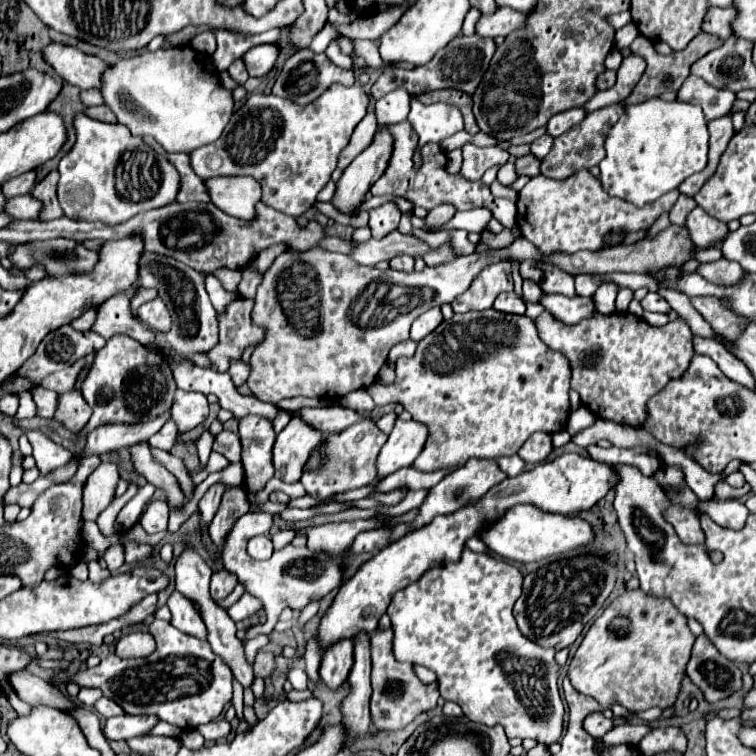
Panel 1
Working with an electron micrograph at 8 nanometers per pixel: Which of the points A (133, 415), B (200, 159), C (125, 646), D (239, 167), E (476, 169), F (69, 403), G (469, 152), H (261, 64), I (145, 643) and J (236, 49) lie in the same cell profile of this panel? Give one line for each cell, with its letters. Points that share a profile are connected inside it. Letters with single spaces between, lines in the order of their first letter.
A
B D
C I
E G
F
H
J

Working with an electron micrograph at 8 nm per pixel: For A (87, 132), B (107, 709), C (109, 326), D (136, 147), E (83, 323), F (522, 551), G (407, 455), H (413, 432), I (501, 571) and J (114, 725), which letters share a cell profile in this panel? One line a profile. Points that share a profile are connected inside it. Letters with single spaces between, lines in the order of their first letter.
A D
B
C
E
F
G H
I
J

